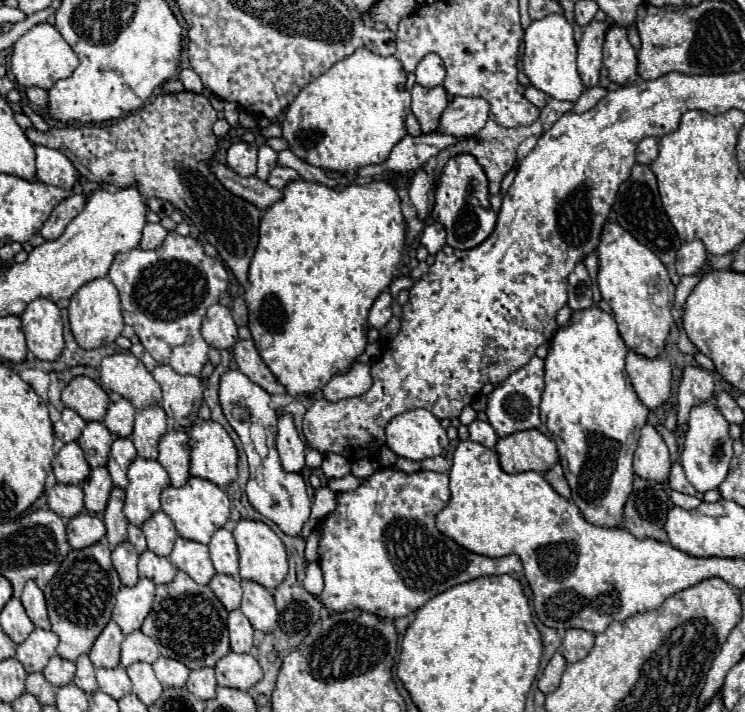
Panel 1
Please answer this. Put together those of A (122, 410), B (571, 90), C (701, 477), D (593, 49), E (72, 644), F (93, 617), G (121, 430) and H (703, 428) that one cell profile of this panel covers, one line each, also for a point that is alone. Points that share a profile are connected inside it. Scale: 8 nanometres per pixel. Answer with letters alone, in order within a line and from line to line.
A G
B
C H
D
E F

